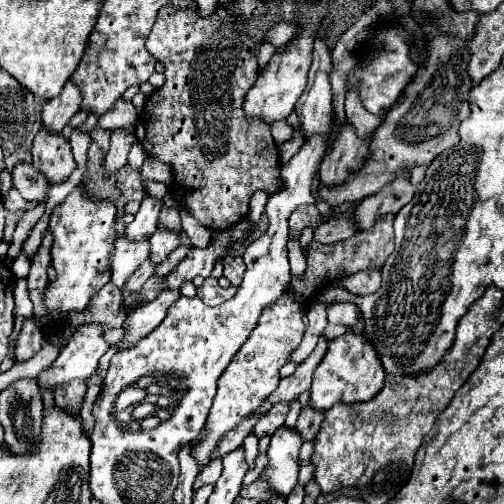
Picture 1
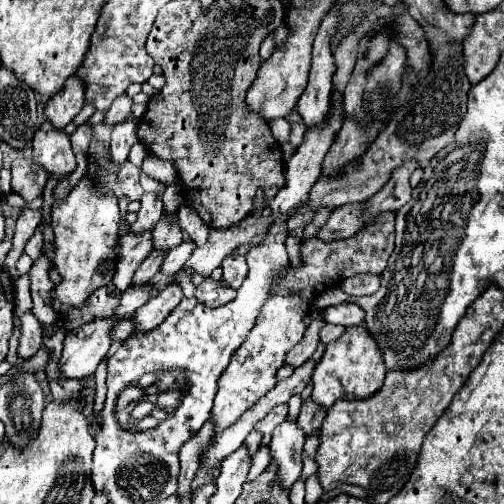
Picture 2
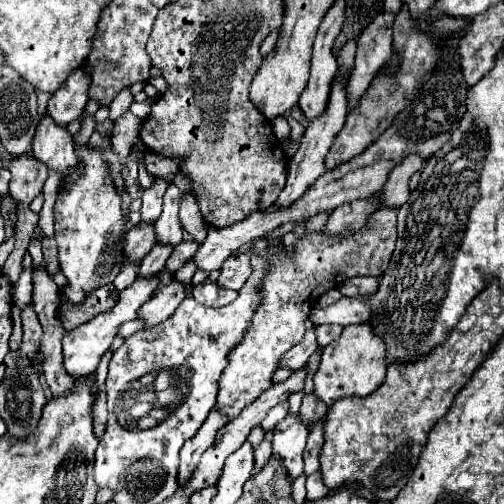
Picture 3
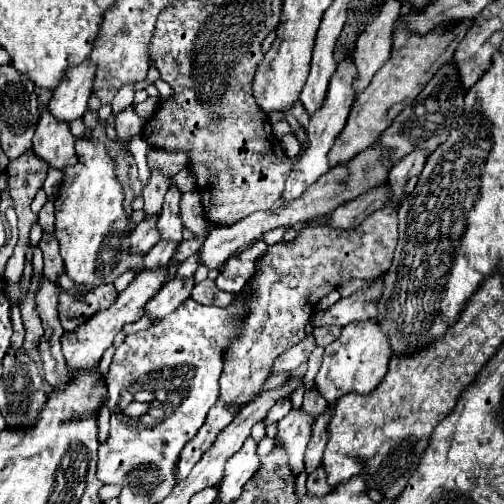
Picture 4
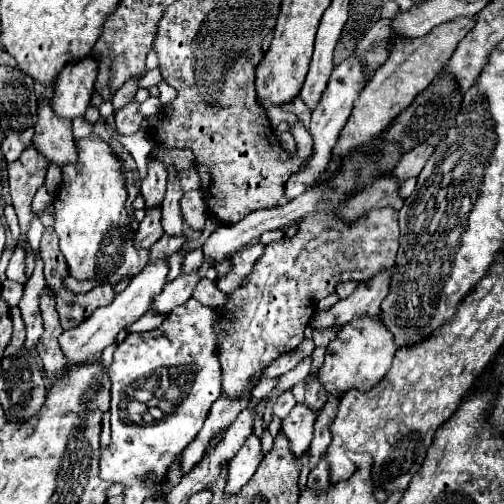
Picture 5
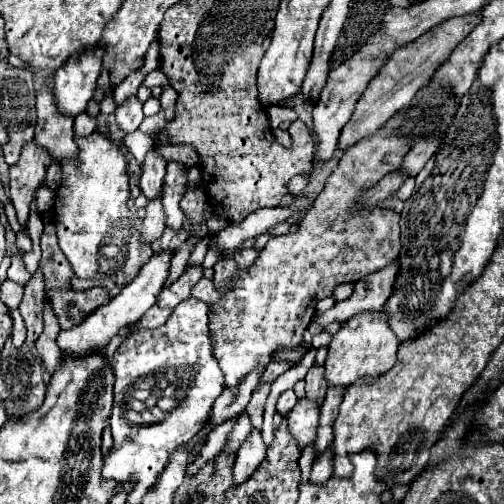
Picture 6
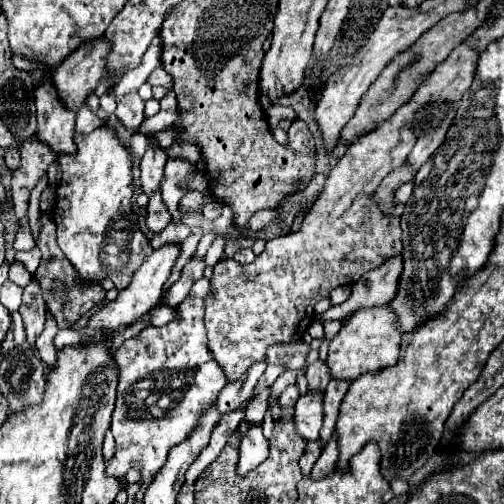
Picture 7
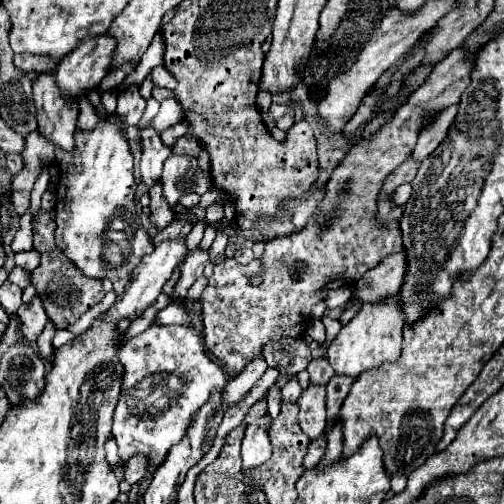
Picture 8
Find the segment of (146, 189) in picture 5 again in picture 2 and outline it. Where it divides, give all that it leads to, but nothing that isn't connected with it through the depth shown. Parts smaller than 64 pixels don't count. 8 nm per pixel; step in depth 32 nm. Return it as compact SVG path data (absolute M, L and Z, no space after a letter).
M160 184L160 190L156 192L146 192L142 196L142 208L138 212L138 220L130 226L130 232L144 232L144 230L152 230L156 226L156 220L160 220L162 216L162 192L164 192L166 184Z

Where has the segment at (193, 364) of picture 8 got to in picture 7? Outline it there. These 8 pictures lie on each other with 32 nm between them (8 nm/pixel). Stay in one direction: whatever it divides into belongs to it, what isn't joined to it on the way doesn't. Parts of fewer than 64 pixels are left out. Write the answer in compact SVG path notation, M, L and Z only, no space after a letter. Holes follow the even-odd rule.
M188 298L178 304L180 320L170 322L166 326L148 326L138 336L124 340L124 344L116 350L116 364L120 366L120 384L118 384L118 400L112 416L112 434L116 440L116 456L108 462L106 472L124 480L132 462L142 472L140 490L136 500L142 500L144 490L152 482L152 476L164 460L172 446L180 444L180 440L188 438L196 420L202 416L202 410L220 394L226 384L226 376L222 368L216 364L206 344L206 326L204 326L204 302L202 298ZM144 378L156 378L158 386L168 388L174 398L174 406L164 412L162 418L140 416L130 408L128 392L132 386Z

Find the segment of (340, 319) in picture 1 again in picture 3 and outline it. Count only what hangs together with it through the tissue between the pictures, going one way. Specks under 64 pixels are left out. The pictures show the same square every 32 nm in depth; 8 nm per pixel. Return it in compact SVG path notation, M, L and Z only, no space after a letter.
M354 296L354 298L342 298L336 304L324 308L324 310L314 310L310 320L314 326L322 324L340 324L340 326L350 326L350 324L360 324L366 322L368 316L372 316L372 308L368 306L370 296Z

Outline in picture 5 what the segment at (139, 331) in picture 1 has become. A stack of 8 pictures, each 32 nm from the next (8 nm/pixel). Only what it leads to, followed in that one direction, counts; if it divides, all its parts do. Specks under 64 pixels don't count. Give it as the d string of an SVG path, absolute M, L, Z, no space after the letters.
M194 270L190 274L180 274L174 282L168 282L162 288L162 292L154 298L152 308L162 314L170 314L176 306L184 304L192 296L192 290L198 284L198 280L200 280L198 270Z

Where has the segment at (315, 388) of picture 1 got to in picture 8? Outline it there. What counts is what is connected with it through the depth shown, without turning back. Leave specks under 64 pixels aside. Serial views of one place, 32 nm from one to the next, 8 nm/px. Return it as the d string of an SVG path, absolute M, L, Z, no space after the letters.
M400 294L388 300L368 302L346 326L342 326L338 336L332 340L328 348L328 360L338 374L348 376L358 376L368 368L392 362L402 352L402 328L404 328L404 314L400 306Z

